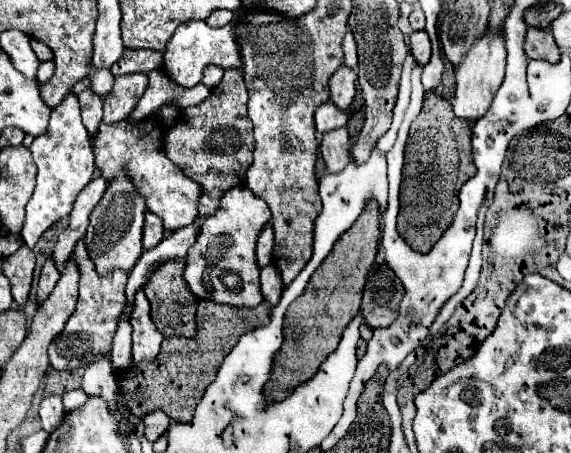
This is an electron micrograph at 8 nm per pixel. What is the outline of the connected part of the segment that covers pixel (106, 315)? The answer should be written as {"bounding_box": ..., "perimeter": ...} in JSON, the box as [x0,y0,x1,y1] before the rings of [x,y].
{"bounding_box":[49,241,127,371],"perimeter":[[[79,241],[73,257],[79,265],[79,301],[69,317],[63,333],[53,339],[49,345],[49,363],[57,371],[71,371],[81,365],[87,365],[97,359],[97,355],[111,351],[111,339],[113,339],[113,329],[117,327],[117,317],[121,315],[121,305],[125,303],[125,281],[127,273],[113,273],[111,277],[101,277],[93,269],[93,261],[89,261],[85,245]]]}

